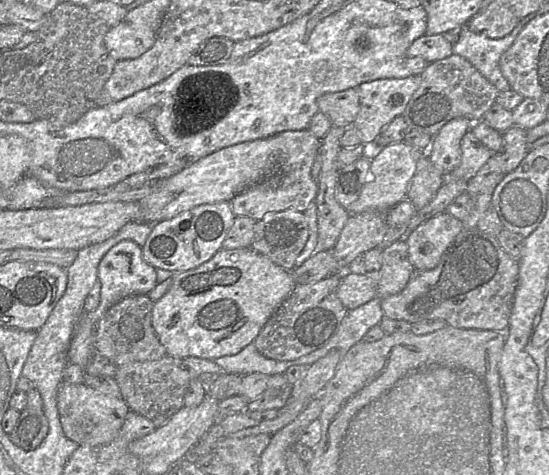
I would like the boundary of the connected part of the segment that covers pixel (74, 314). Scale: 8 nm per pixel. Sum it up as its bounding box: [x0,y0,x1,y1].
[21,222,152,390]

